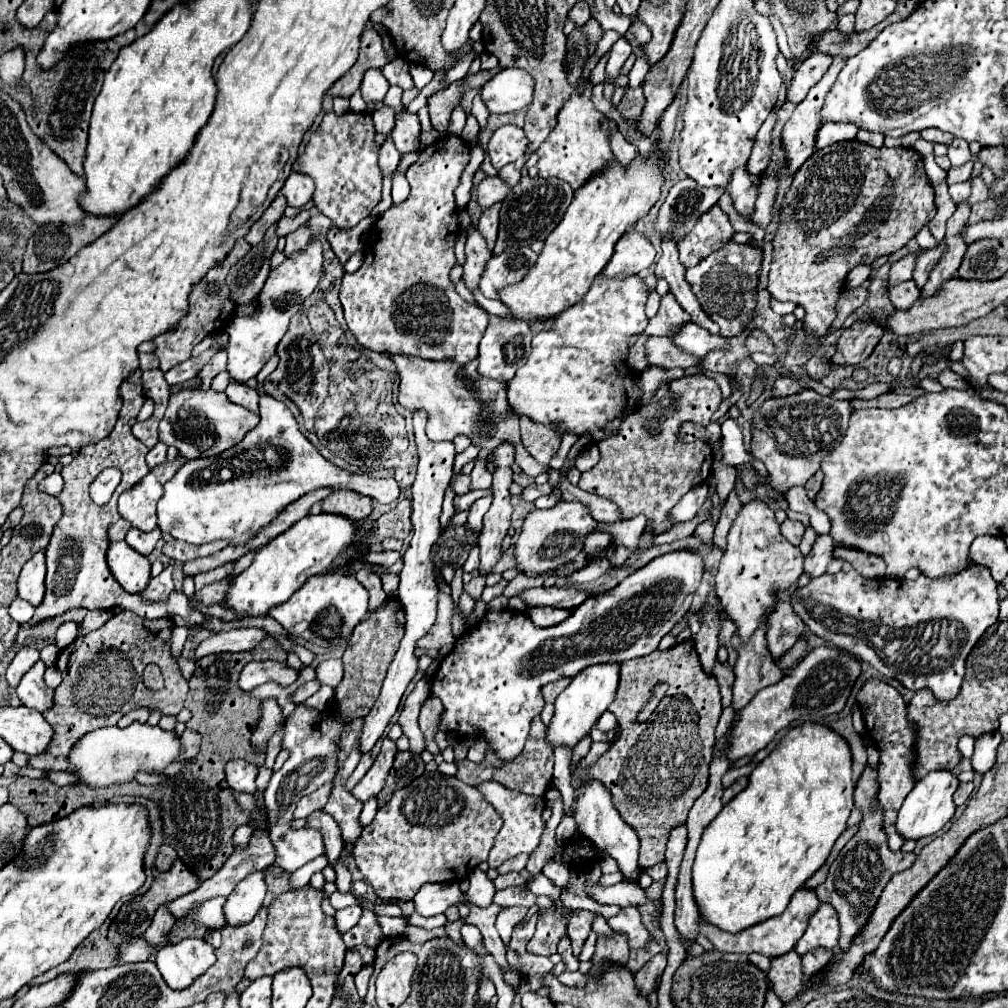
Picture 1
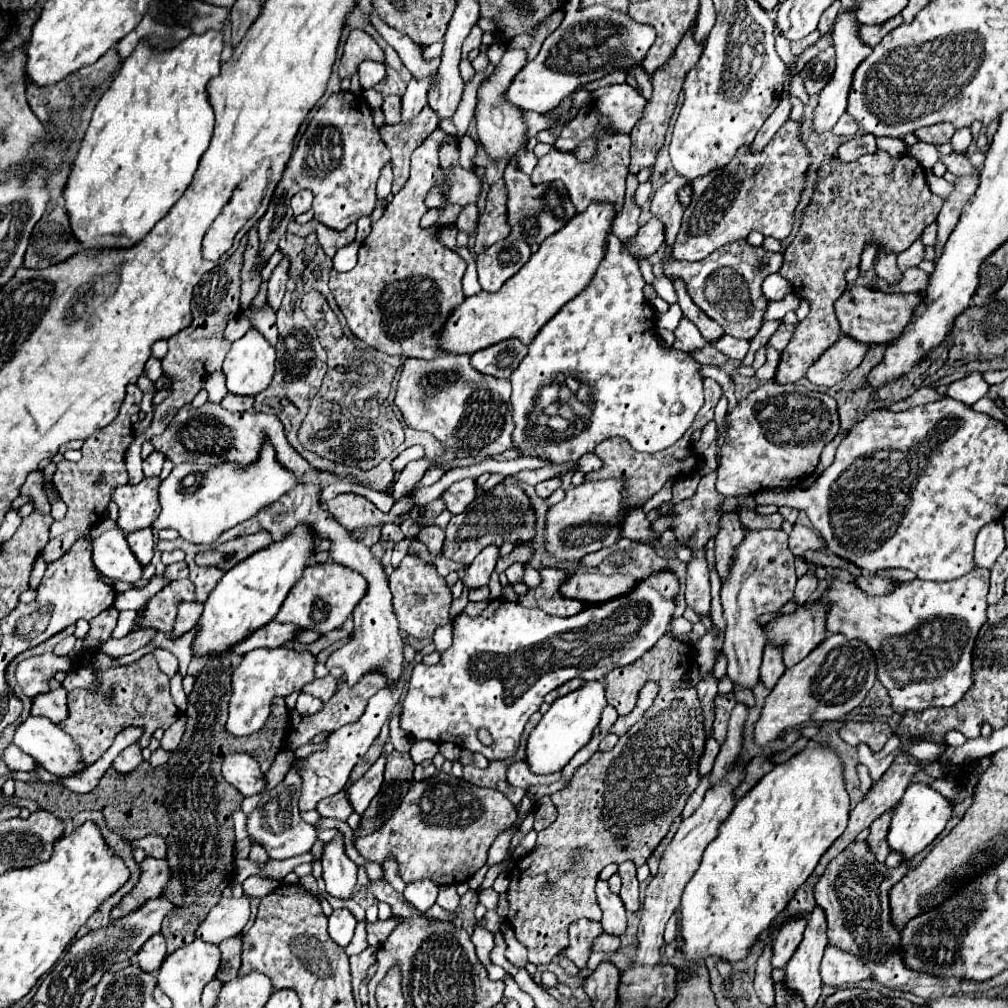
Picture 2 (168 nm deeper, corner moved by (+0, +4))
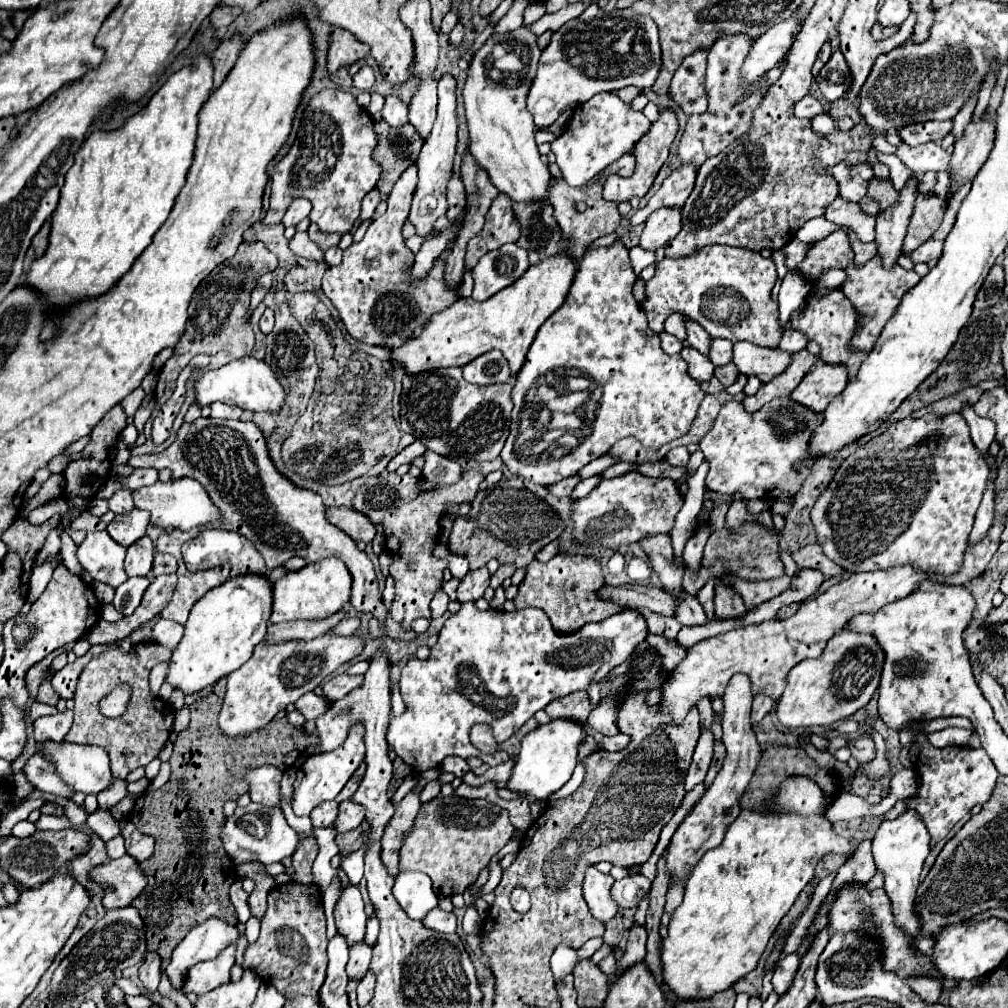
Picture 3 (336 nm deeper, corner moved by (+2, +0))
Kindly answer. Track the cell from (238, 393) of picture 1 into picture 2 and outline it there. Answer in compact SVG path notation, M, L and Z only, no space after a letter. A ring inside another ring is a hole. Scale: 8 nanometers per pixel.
M228 393L228 395L222 399L222 405L224 405L224 409L228 409L228 411L250 411L252 405L254 405L254 397Z

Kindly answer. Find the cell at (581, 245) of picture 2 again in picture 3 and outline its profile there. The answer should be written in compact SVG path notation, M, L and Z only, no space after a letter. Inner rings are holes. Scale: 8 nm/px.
M560 253L532 265L528 273L524 273L524 277L512 285L512 289L502 289L488 301L478 303L472 297L456 299L448 309L432 315L424 327L416 329L412 339L390 351L392 367L398 363L408 375L416 375L432 369L464 367L478 355L500 349L508 359L510 375L516 377L524 365L536 331L564 303L574 273L576 263L568 261L568 257Z

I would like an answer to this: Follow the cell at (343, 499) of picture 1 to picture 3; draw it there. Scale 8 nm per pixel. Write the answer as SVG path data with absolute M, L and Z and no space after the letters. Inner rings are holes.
M350 507L326 509L326 519L334 527L344 531L348 537L352 537L354 541L370 543L374 539L374 535L376 535L376 527L368 521L368 517L364 517L362 513L356 513Z

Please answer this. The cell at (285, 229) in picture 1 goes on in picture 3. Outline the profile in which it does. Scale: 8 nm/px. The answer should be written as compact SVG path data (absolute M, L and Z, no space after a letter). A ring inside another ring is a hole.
M296 231L296 237L292 237L292 241L288 243L288 247L304 257L304 259L310 259L310 261L316 261L316 263L324 263L324 253L318 249L318 245L308 237L308 233L300 233Z

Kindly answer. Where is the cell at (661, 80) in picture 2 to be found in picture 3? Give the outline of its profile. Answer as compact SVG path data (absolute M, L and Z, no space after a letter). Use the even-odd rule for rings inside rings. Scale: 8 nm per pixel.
M666 109L666 111L660 111L660 117L656 123L652 123L650 127L650 133L644 135L644 139L638 141L636 149L634 149L634 157L636 157L636 169L630 177L618 177L618 175L608 175L606 177L606 183L604 183L604 199L606 201L614 201L614 203L622 203L622 201L630 201L632 197L638 197L642 199L648 189L652 187L660 167L664 165L664 161L668 159L668 153L670 153L670 145L674 141L678 133L678 121L676 121L676 115L674 111Z

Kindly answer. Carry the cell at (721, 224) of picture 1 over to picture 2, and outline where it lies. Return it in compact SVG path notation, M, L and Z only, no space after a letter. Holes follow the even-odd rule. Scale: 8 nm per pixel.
M786 121L764 151L752 155L748 147L742 147L726 169L694 179L694 201L684 211L672 257L700 261L732 241L748 237L750 231L760 231L774 239L788 237L794 223L792 213L804 187L804 173L810 165L810 155L798 135L798 123Z

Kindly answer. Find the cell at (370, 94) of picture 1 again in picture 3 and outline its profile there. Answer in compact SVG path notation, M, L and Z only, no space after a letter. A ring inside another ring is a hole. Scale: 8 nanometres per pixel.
M362 65L362 69L352 77L352 85L360 91L368 91L374 85L374 73L368 65Z

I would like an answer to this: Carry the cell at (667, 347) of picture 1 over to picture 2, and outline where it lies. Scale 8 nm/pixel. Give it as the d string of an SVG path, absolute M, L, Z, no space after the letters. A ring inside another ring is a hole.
M706 345L704 349L696 349L696 351L692 351L692 353L688 353L694 361L698 361L700 365L704 365L704 363L708 363L708 365L722 365L724 361L726 361L726 357L724 357L724 353L718 353L712 345Z

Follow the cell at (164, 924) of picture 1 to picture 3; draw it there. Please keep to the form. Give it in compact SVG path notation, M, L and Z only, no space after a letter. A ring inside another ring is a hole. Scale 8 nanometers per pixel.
M156 953L146 955L146 961L140 967L140 981L146 991L156 991L160 983L160 957L156 957Z

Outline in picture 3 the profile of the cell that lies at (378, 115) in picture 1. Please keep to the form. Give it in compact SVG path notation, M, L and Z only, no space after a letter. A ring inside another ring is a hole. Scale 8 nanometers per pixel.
M388 95L386 97L386 105L382 109L382 117L388 125L392 127L400 127L404 123L408 123L408 105L402 103L398 97Z

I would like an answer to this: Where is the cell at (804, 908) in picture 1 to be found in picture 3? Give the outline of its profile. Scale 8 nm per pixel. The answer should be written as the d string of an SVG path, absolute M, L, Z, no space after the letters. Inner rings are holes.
M792 953L778 963L778 967L774 971L774 977L772 977L772 985L774 985L776 995L784 995L790 989L794 977L796 977L798 965L800 965L800 955L798 953Z

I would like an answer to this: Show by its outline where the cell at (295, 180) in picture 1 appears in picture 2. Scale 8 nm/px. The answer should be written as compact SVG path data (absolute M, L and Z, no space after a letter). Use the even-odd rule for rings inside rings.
M308 189L298 191L298 193L292 197L290 205L292 205L294 215L300 215L300 213L308 211L308 209L310 209L310 205L312 205L312 191L308 191Z

